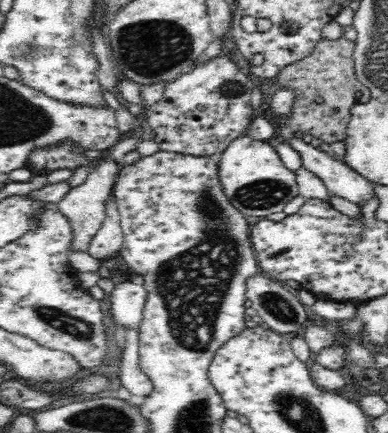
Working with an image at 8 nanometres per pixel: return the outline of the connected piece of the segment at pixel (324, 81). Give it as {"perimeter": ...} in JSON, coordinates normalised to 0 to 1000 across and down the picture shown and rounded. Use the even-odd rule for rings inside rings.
{"perimeter":[[[827,85],[809,118],[789,134],[727,155],[706,196],[716,203],[758,208],[758,242],[747,263],[727,277],[758,303],[776,303],[789,319],[814,316],[845,333],[892,321],[894,289],[902,279],[902,252],[918,229],[918,210],[930,210],[928,238],[943,238],[956,222],[951,206],[918,178],[907,132],[912,95],[884,85],[845,95]]]}

